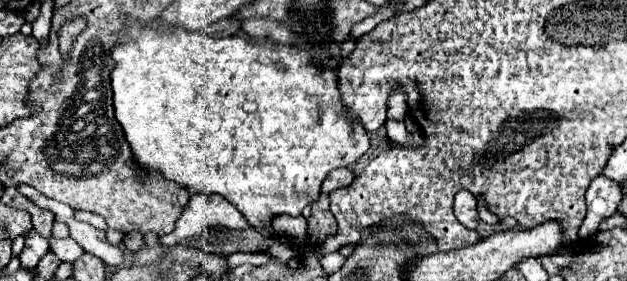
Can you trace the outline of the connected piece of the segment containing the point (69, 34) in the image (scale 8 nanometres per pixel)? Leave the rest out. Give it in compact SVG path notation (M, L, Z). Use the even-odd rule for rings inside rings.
M74 18L61 27L59 31L59 45L64 58L71 50L72 44L74 40L76 40L76 36L78 36L78 32L82 32L84 26L86 26L86 24L84 24L82 18Z

